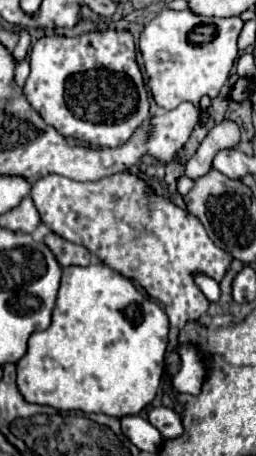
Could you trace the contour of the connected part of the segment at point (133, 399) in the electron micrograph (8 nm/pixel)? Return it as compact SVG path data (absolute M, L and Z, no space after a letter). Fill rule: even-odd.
M107 264L63 268L51 326L31 334L29 350L17 362L19 392L31 404L45 404L57 410L83 410L87 414L107 414L115 418L135 416L155 400L165 376L167 334L169 318L163 308L141 294L123 274L111 270Z

